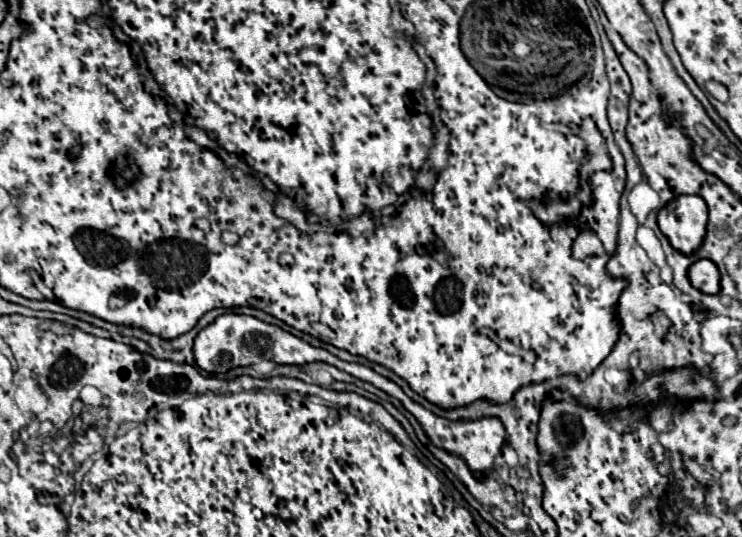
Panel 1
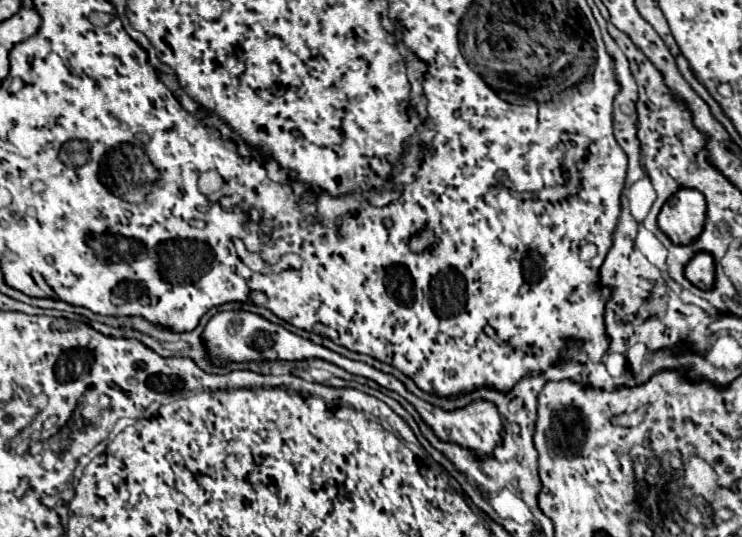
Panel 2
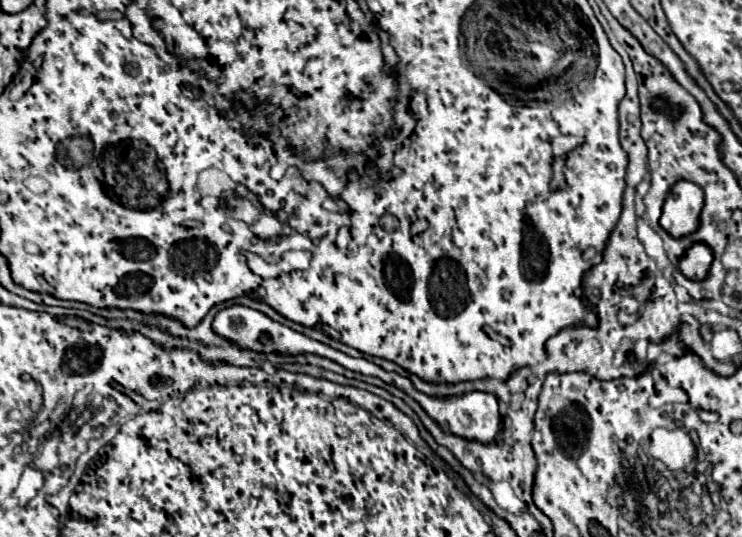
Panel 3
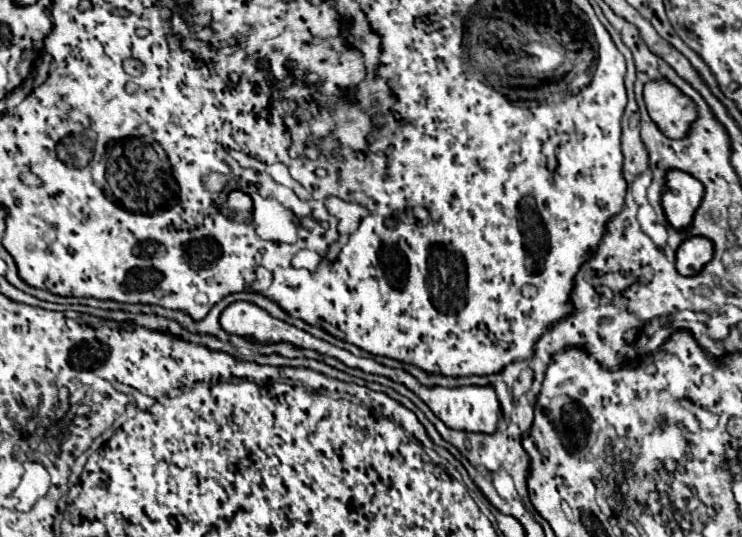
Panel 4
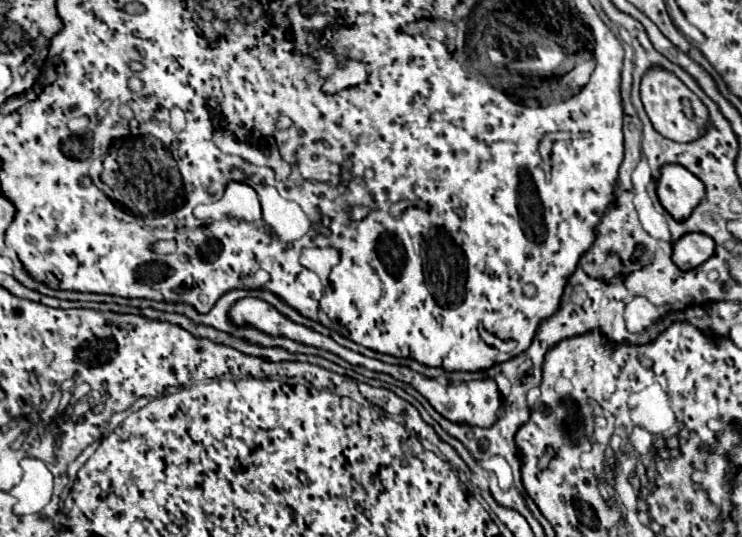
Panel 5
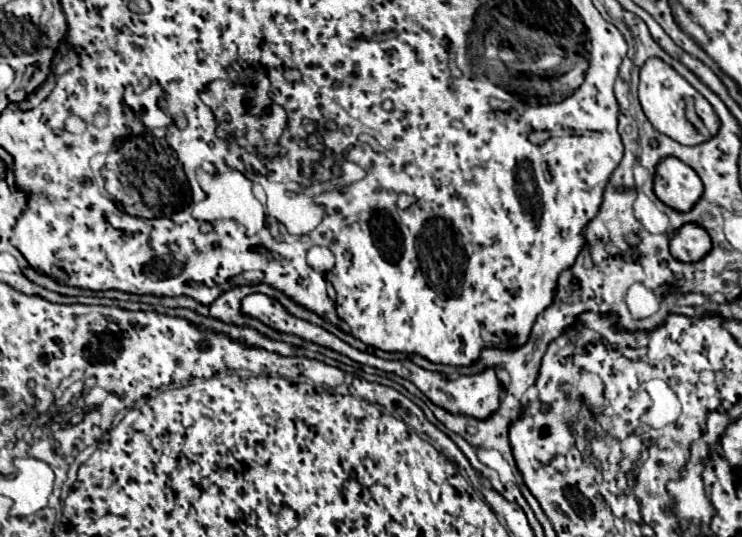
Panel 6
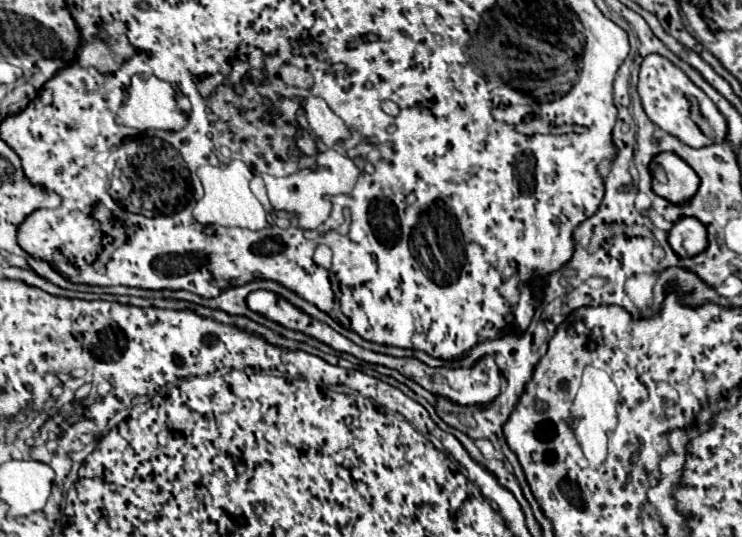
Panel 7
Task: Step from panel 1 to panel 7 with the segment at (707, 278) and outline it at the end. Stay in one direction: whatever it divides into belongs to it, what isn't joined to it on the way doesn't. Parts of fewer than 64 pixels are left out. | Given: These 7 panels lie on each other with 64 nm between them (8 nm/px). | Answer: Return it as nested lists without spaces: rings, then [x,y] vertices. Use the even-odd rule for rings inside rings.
[[[680,216],[668,230],[668,242],[680,258],[696,256],[708,246],[706,228],[692,216]]]

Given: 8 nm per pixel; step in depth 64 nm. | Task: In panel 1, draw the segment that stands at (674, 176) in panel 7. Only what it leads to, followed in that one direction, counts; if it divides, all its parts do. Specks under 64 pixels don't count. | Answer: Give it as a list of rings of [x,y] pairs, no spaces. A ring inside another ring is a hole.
[[[676,196],[658,212],[658,226],[670,244],[690,254],[706,234],[708,208],[700,196]]]

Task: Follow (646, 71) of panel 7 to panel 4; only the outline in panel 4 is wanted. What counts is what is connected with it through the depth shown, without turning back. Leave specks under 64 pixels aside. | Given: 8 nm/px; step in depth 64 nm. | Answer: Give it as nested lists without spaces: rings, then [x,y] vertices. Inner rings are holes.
[[[664,80],[644,84],[644,102],[652,120],[660,124],[660,132],[674,140],[680,140],[688,132],[688,124],[698,116],[694,100],[674,84],[664,84]]]

